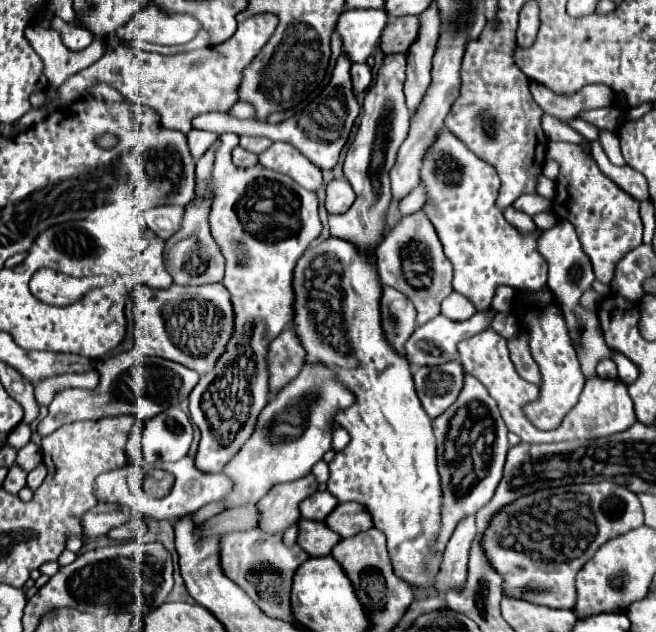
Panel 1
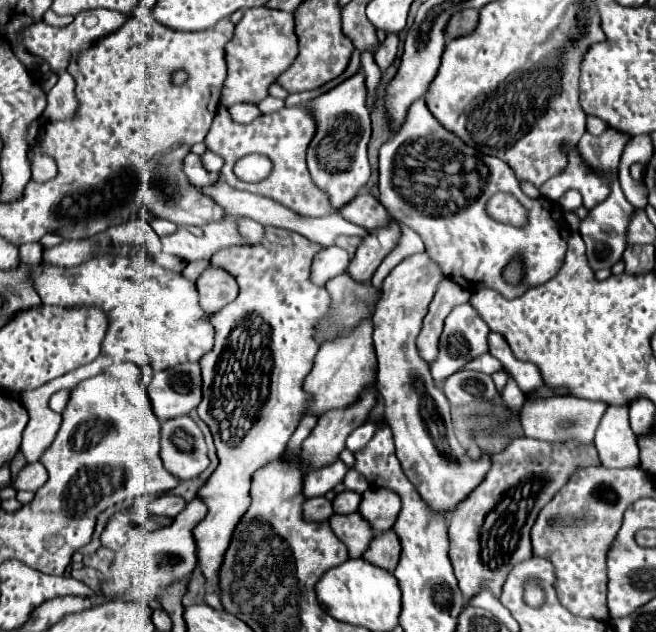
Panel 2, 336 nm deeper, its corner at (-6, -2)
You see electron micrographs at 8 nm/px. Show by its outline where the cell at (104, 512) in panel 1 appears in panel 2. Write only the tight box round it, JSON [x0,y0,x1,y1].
[149,495,185,517]

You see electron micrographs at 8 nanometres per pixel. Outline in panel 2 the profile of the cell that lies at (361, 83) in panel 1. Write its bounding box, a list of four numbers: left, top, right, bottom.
[375,33,399,71]

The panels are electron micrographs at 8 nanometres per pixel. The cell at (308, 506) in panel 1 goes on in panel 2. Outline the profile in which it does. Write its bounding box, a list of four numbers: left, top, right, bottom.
[333,491,361,513]

